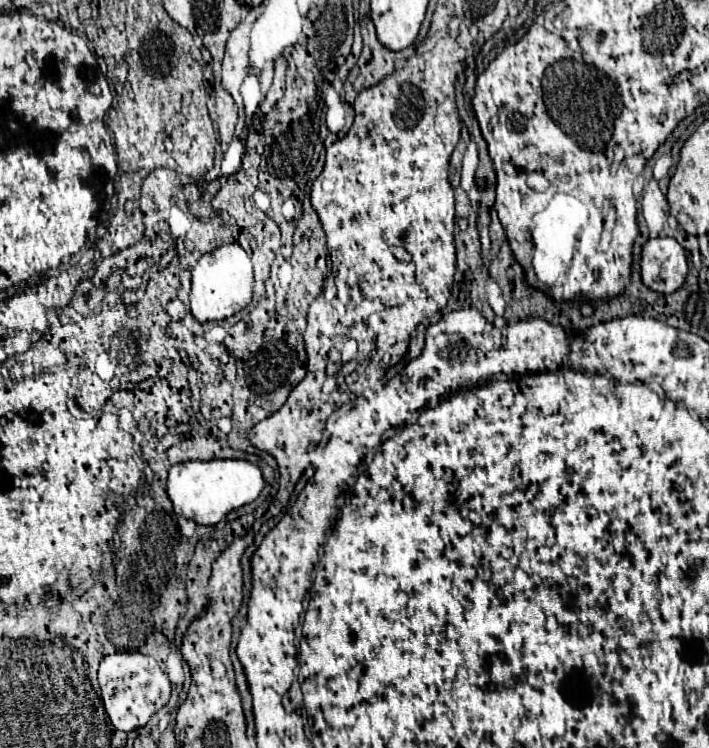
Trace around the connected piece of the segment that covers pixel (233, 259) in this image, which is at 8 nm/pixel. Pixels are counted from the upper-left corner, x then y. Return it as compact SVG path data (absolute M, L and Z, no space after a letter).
M224 244L210 254L204 254L192 270L190 306L198 322L220 322L238 314L252 300L252 262L238 244Z

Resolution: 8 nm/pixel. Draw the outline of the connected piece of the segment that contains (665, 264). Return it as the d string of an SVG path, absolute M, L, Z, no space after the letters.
M674 238L646 240L640 256L640 276L650 290L672 294L684 284L686 274L686 252Z

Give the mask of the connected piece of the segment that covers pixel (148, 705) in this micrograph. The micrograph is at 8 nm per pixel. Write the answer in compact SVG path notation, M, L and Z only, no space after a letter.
M122 652L106 656L100 662L98 682L106 714L110 716L112 726L122 732L132 732L136 728L146 726L152 714L156 714L162 706L168 704L172 694L170 680L160 668L160 664L152 656L144 656L140 652Z

